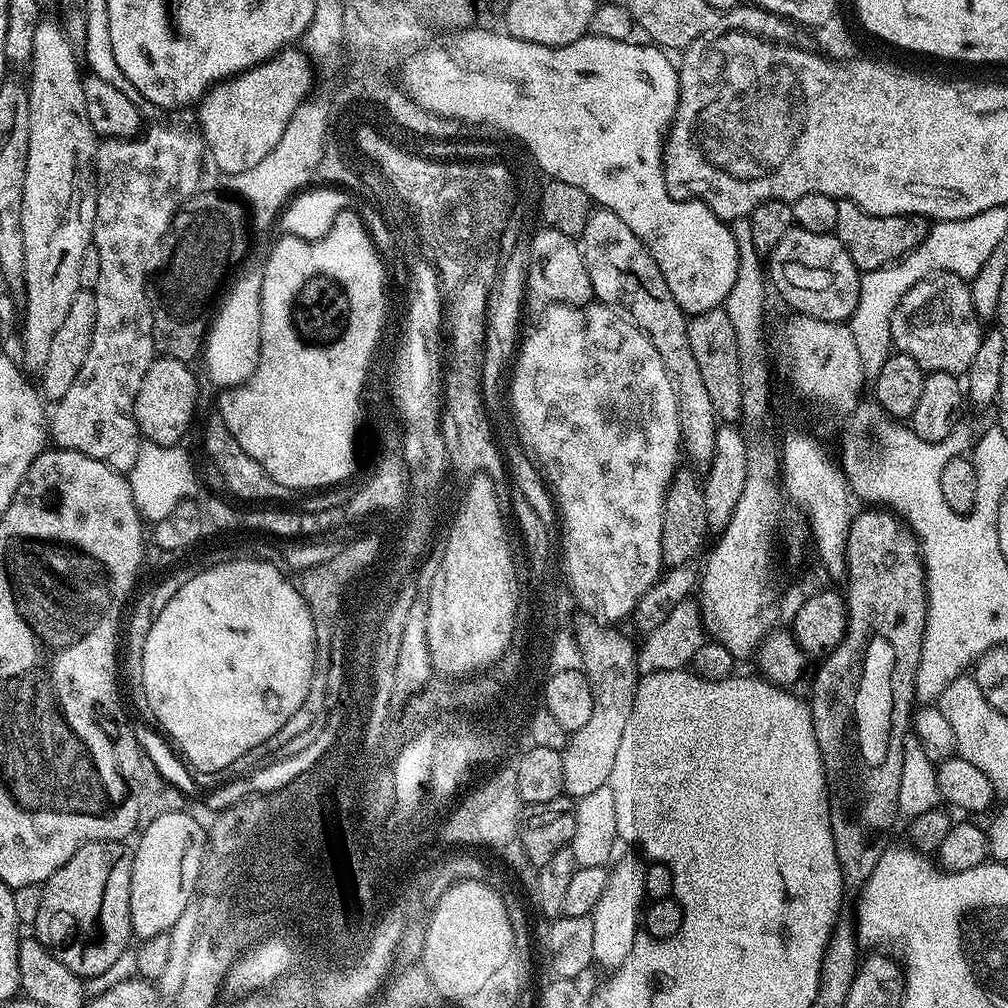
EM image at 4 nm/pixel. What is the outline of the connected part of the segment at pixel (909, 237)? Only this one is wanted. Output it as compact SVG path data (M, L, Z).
M837 200L838 226L835 236L842 246L852 255L852 261L861 273L886 268L889 264L903 260L924 240L930 227L929 221L923 216L875 216L863 212L860 207L849 200Z

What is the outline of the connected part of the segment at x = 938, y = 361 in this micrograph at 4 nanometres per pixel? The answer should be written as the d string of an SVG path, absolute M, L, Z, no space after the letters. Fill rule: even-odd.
M939 272L906 290L906 298L902 298L902 302L898 302L898 310L894 310L890 330L895 351L910 354L910 358L914 358L925 373L964 374L974 362L978 348L964 348L964 344L956 344L956 340L960 340L956 332L968 332L968 344L972 344L972 332L976 332L972 324L980 322L982 320L971 300L969 281L958 278L952 272ZM948 324L952 324L952 328L948 328ZM956 324L960 324L960 328L956 328ZM948 332L952 332L952 336L948 336Z

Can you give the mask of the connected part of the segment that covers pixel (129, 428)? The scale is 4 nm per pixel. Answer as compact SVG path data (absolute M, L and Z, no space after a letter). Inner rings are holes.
M152 128L143 134L130 140L109 140L107 138L99 141L96 150L96 217L94 218L94 230L92 231L92 243L98 250L100 269L98 270L98 282L95 286L96 293L96 321L94 322L94 334L90 342L90 350L86 354L86 362L82 362L82 370L78 370L78 379L62 398L51 405L50 415L46 423L50 433L50 440L57 448L65 448L71 452L81 452L95 460L104 460L106 463L121 474L128 474L138 459L139 448L142 443L140 427L136 424L136 395L142 386L142 378L146 378L146 370L150 370L153 360L157 359L158 353L156 343L152 337L154 330L154 318L152 317L152 301L150 299L150 277L157 267L156 255L160 252L160 243L165 243L168 230L172 227L172 219L176 217L176 210L188 199L195 196L200 184L200 163L206 160L206 145L199 135L192 132L183 132L180 128Z

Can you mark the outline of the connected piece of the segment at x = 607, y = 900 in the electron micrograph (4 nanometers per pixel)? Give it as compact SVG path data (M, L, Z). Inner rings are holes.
M639 855L637 856L624 856L620 861L617 859L611 865L610 871L607 873L605 889L602 890L601 897L598 898L596 908L591 912L594 922L594 954L599 963L619 966L627 958L634 942L638 939L638 925L642 920L642 905L646 900L644 894L646 864Z

